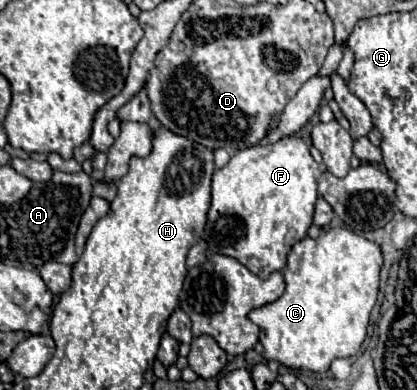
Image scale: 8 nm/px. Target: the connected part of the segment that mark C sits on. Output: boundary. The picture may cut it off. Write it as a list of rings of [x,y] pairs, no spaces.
[[[331,228],[319,238],[303,238],[293,244],[287,266],[283,268],[285,292],[271,304],[253,308],[247,318],[259,326],[259,342],[263,346],[265,360],[277,360],[279,364],[295,370],[325,372],[329,370],[331,360],[343,356],[355,356],[361,350],[361,344],[367,334],[369,314],[377,302],[379,292],[379,270],[383,264],[381,248],[367,238],[345,230]]]

